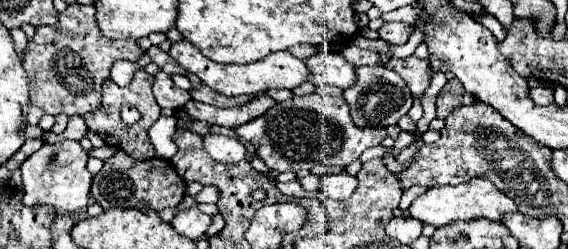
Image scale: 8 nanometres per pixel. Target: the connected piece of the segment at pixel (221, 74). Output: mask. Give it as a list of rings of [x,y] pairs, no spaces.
[[[179,41],[171,45],[169,55],[183,65],[189,73],[195,73],[207,87],[215,89],[217,93],[223,93],[227,97],[235,97],[235,95],[251,95],[251,93],[263,93],[267,89],[295,89],[297,85],[301,85],[303,81],[307,81],[307,67],[303,65],[301,59],[293,57],[289,51],[277,51],[267,55],[265,59],[259,59],[255,63],[247,63],[247,65],[223,65],[223,63],[213,63],[211,59],[207,59],[205,55],[201,55],[201,51],[191,45],[189,41]]]

